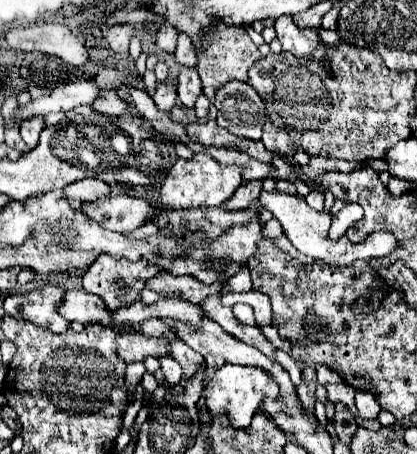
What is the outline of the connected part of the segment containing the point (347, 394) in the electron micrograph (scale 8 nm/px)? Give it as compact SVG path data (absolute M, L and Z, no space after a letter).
M331 383L327 385L327 395L329 399L335 403L335 401L343 401L351 411L353 415L357 415L357 407L355 407L355 389L351 389L347 383Z

